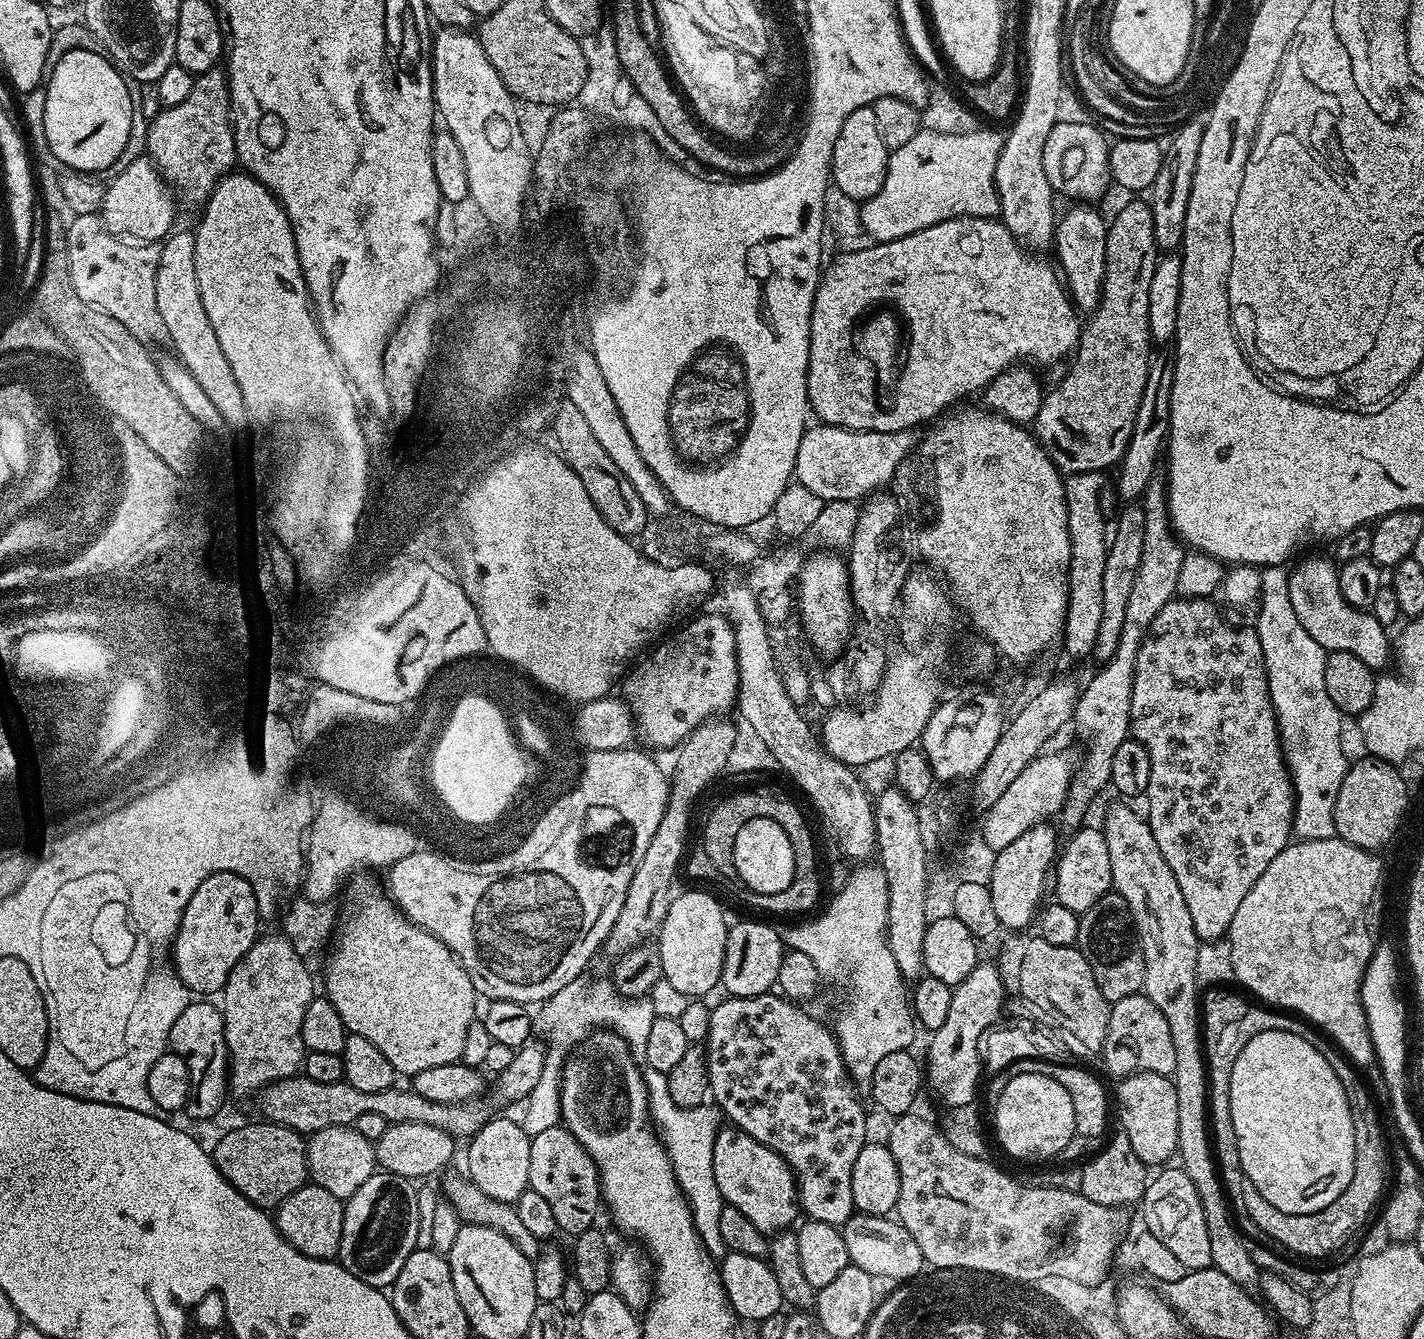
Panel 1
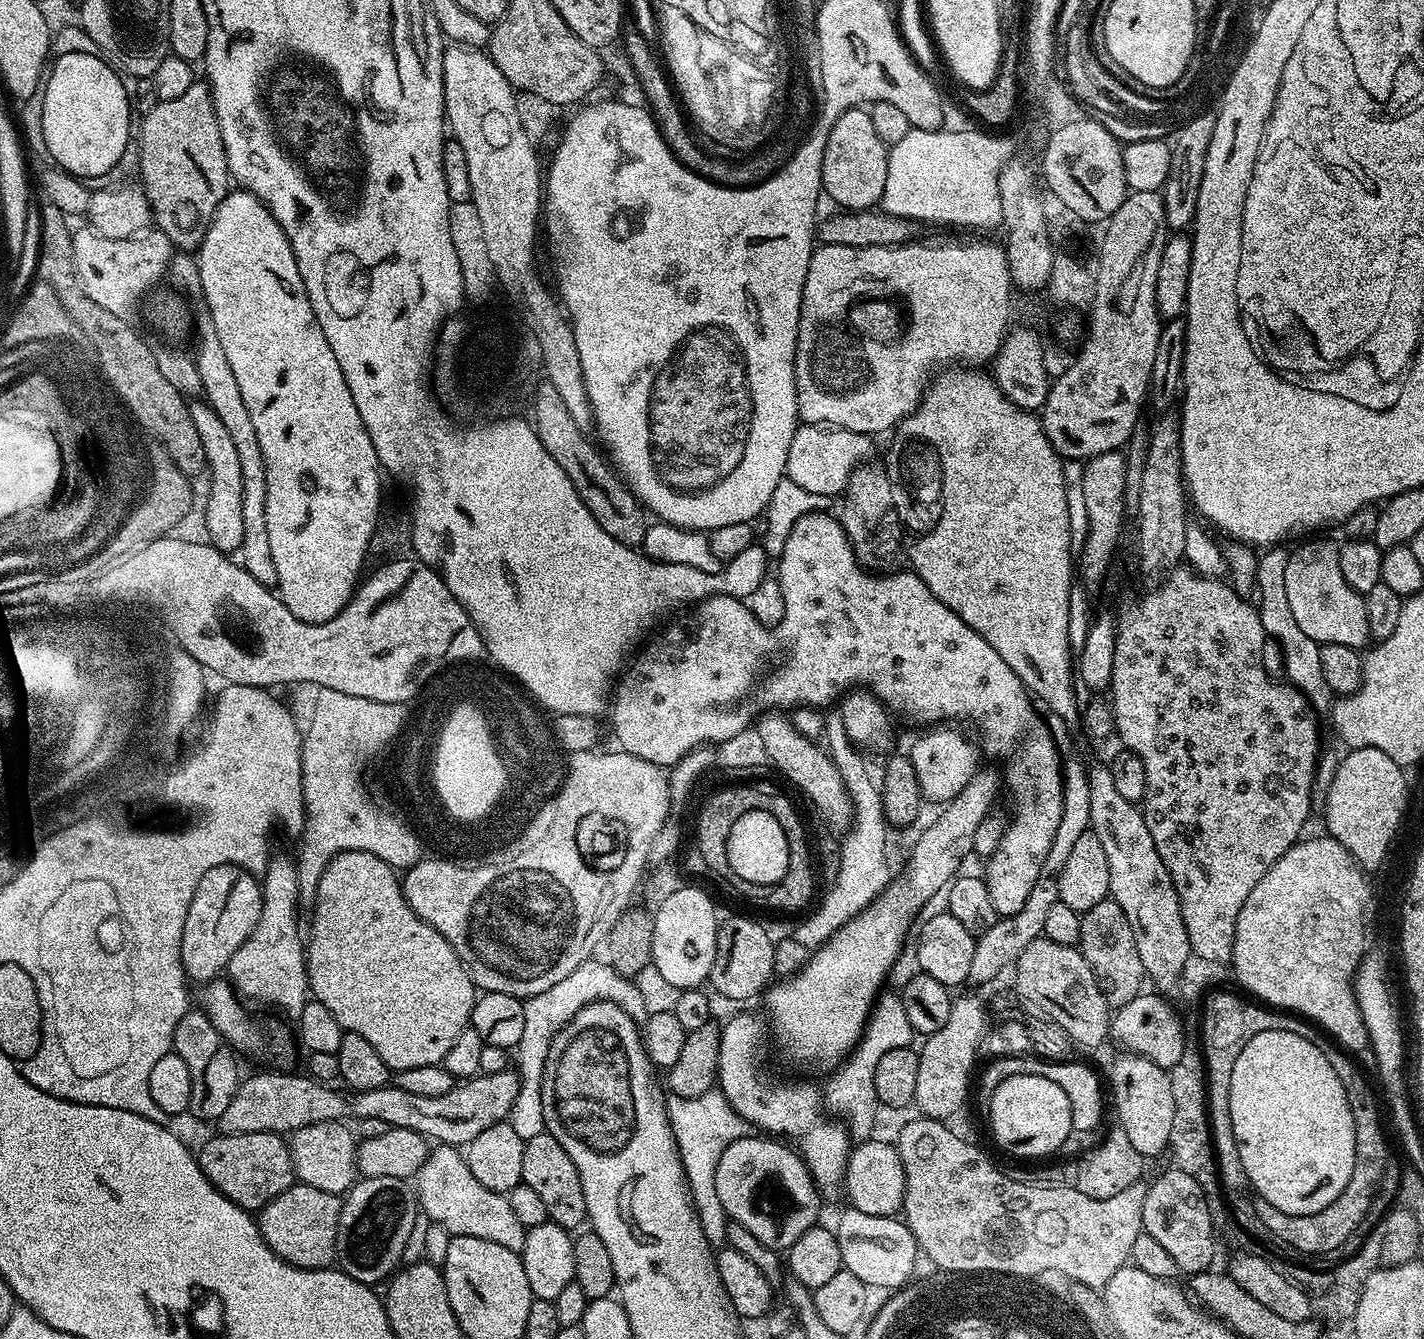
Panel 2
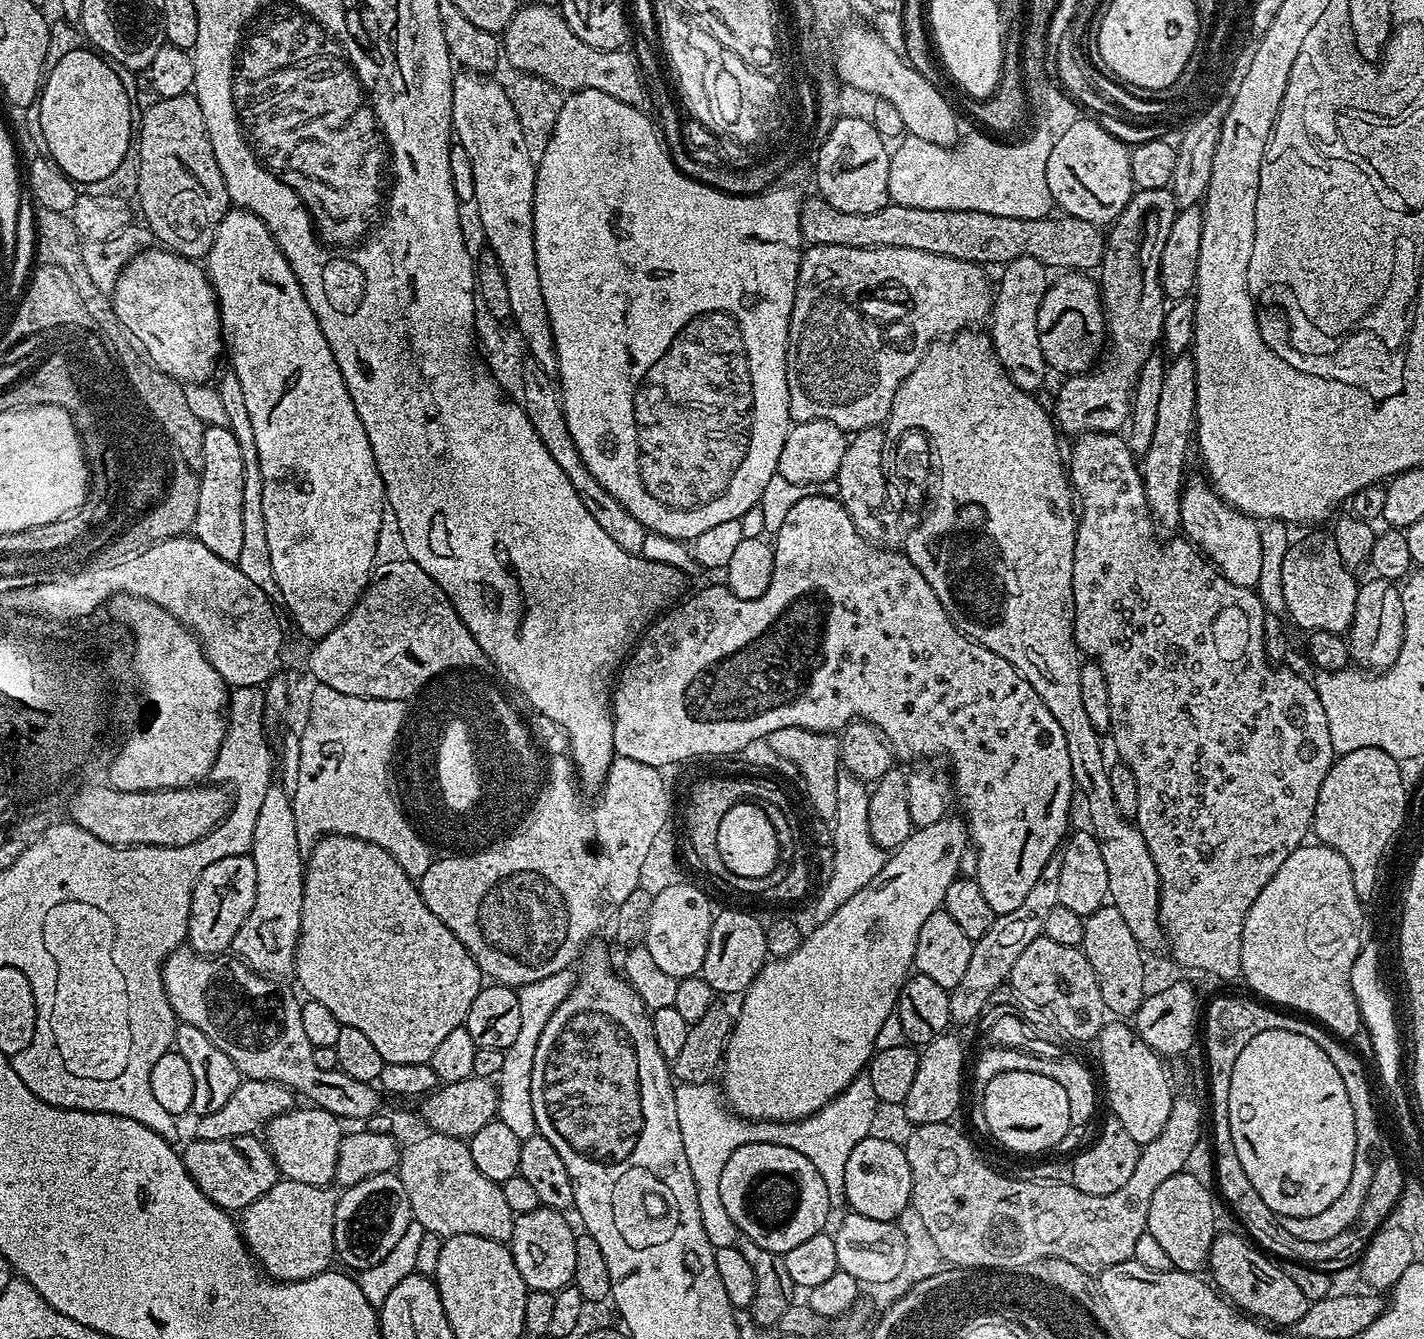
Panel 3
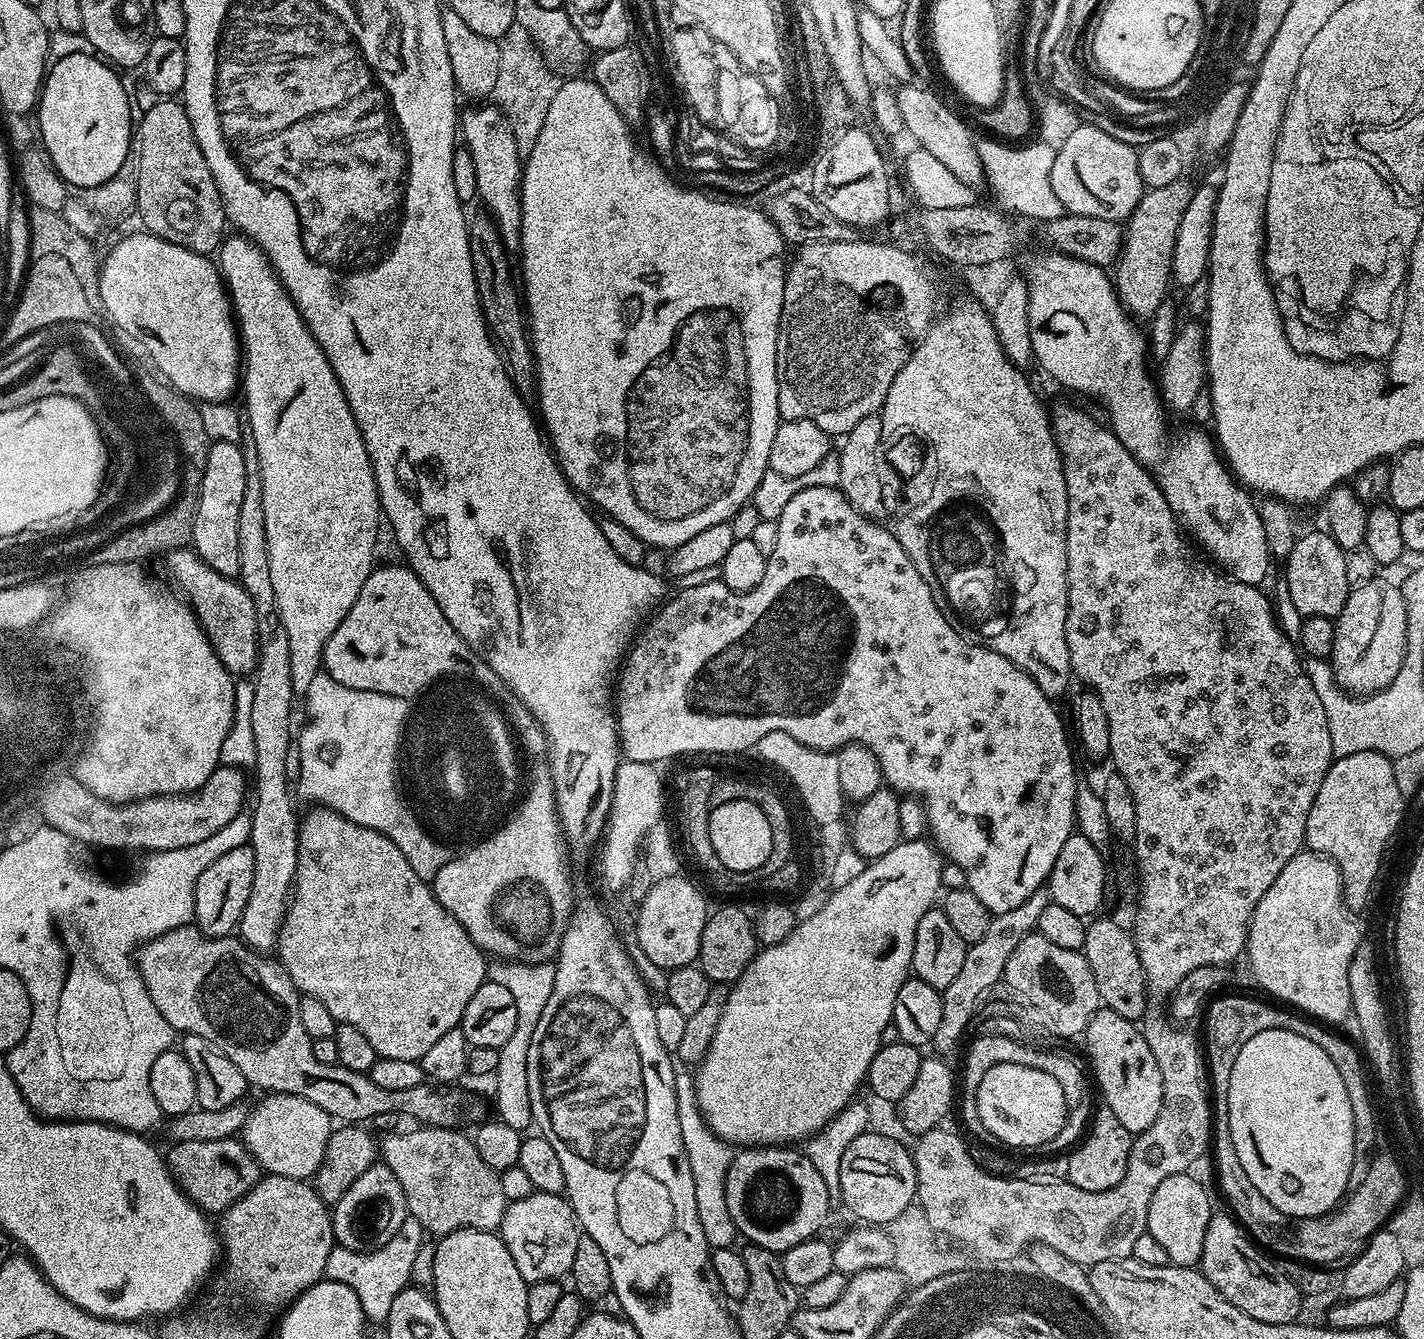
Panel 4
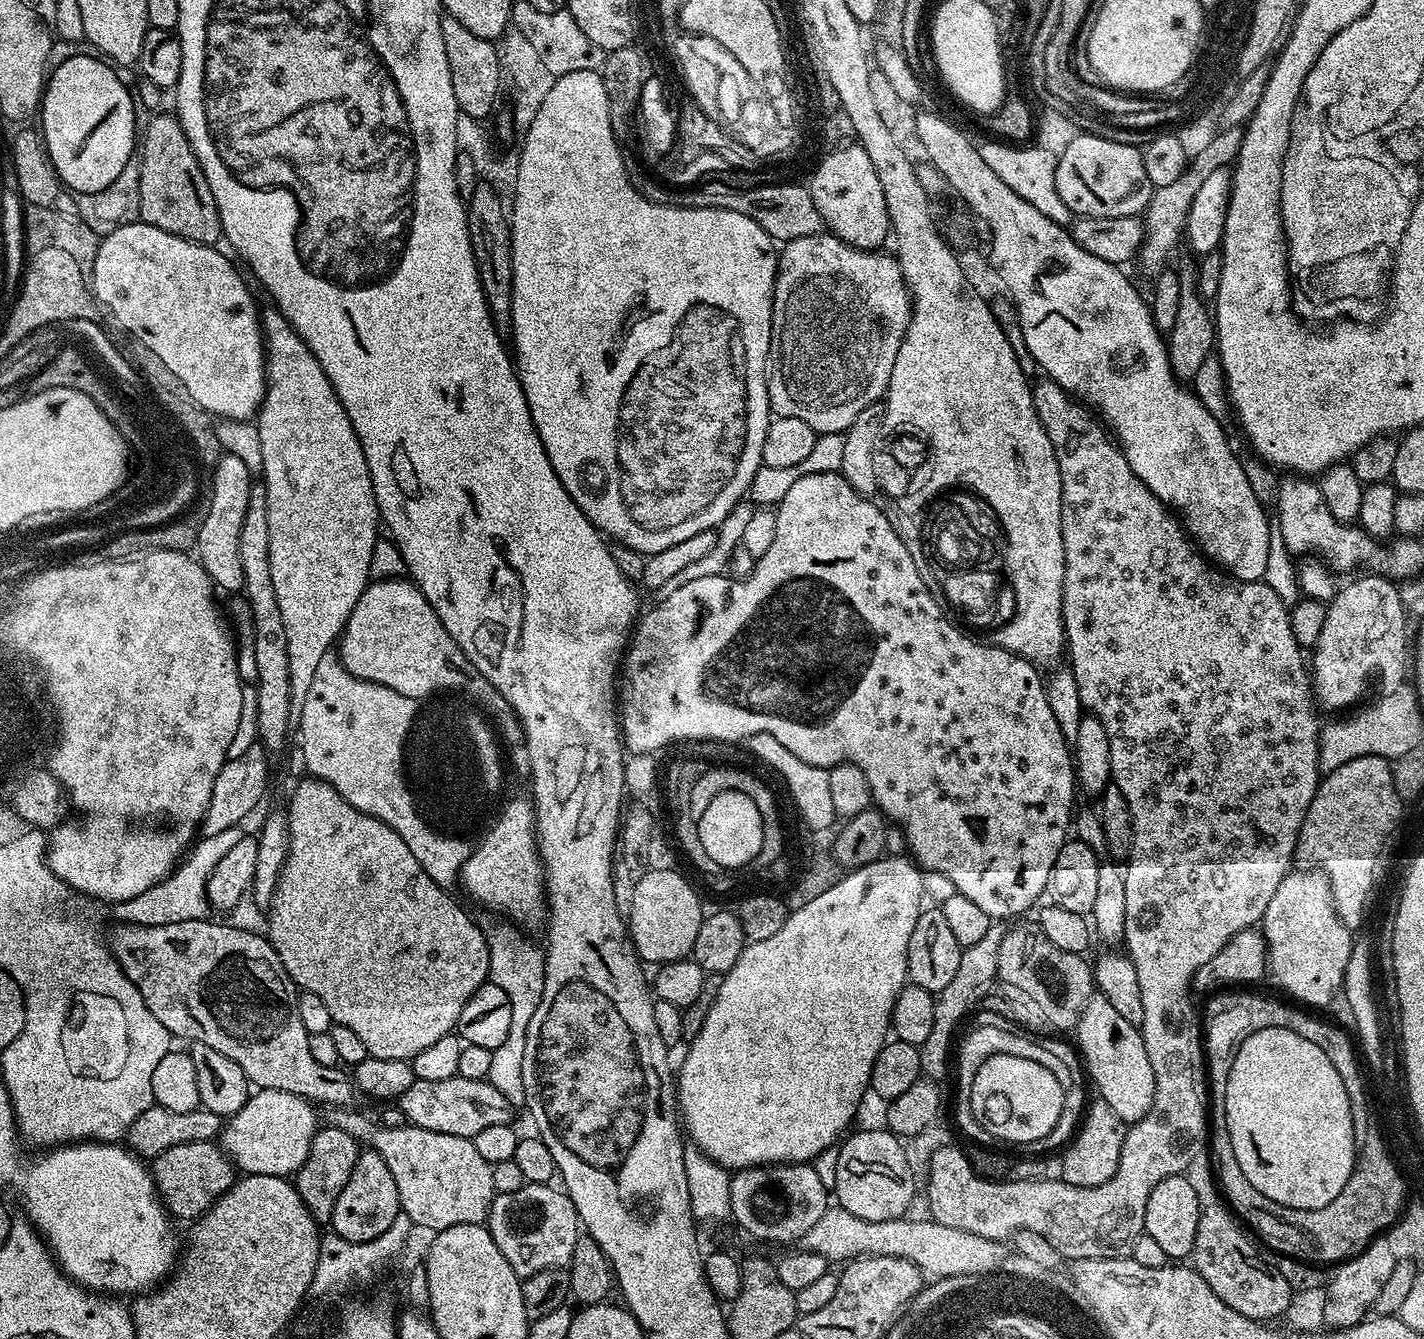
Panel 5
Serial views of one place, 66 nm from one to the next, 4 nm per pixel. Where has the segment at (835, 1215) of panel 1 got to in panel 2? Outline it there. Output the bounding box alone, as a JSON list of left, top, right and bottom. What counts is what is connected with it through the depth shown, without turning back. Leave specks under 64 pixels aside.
[716,1012,854,1201]

